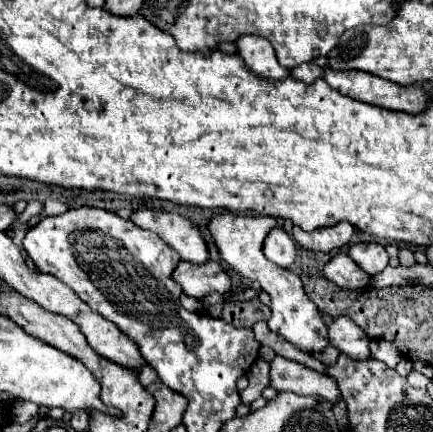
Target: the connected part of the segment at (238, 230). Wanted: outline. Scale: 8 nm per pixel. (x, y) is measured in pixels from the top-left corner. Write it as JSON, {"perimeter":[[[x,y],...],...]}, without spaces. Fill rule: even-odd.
{"perimeter":[[[220,213],[220,215],[214,215],[210,219],[210,225],[208,225],[222,259],[234,271],[238,271],[242,277],[258,281],[262,291],[266,291],[272,297],[270,299],[272,317],[268,321],[270,331],[280,335],[282,339],[290,341],[302,353],[308,353],[308,355],[322,353],[328,347],[330,341],[328,341],[328,327],[324,325],[318,307],[304,293],[304,287],[302,287],[302,281],[300,281],[298,275],[294,275],[288,269],[282,269],[282,267],[274,265],[262,253],[262,243],[264,243],[266,235],[274,227],[276,227],[276,219],[272,219],[272,217],[242,215],[242,213]]]}

